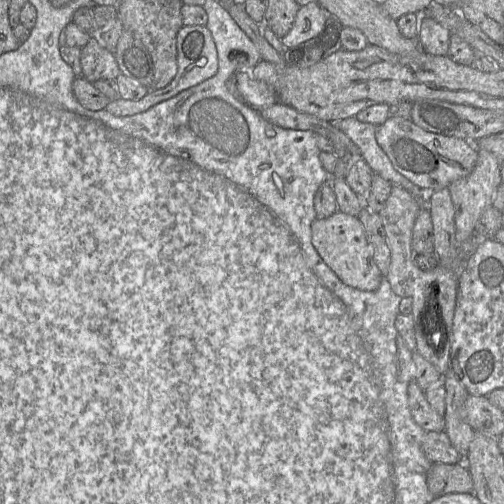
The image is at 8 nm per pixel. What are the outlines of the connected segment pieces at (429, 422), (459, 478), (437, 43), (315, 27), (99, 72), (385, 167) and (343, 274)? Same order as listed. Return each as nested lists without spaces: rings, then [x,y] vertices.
[[[415,381],[408,385],[408,403],[415,422],[426,432],[445,431],[444,415],[439,415],[428,403],[425,391]]]
[[[464,462],[435,463],[427,473],[427,486],[433,497],[448,493],[473,493],[473,481]]]
[[[420,15],[418,42],[425,52],[448,56],[451,32],[428,15]]]
[[[317,2],[300,6],[292,28],[280,39],[284,49],[295,48],[318,36],[324,29],[327,16]]]
[[[92,37],[81,50],[81,77],[90,82],[101,79],[116,79],[121,71],[114,52],[102,47]]]
[[[356,117],[328,122],[344,132],[358,147],[360,157],[365,160],[374,174],[380,175],[393,185],[403,187],[420,201],[422,208],[429,210],[430,191],[423,191],[393,167],[388,156],[377,143],[376,125],[361,122]]]
[[[337,210],[328,218],[316,218],[311,232],[312,244],[318,254],[344,284],[362,291],[378,289],[383,276],[374,261],[373,247],[358,216]]]

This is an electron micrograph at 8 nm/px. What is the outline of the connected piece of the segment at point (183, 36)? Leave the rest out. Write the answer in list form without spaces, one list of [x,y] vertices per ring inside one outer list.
[[[184,25],[180,28],[177,33],[177,65],[177,74],[166,87],[150,89],[149,93],[140,100],[124,100],[119,97],[111,100],[105,109],[115,116],[130,116],[141,113],[212,78],[218,71],[218,54],[212,34],[206,26]]]

